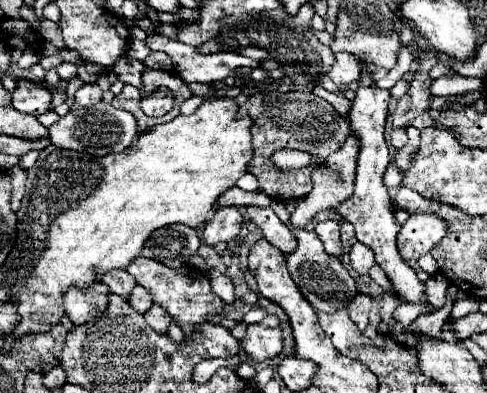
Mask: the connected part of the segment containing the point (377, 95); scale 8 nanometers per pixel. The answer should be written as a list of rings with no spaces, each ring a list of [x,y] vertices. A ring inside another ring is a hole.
[[[361,60],[361,76],[359,76],[359,88],[355,90],[353,106],[349,112],[351,130],[359,142],[359,156],[357,156],[357,176],[355,176],[355,192],[351,198],[347,198],[343,204],[339,204],[335,210],[355,226],[355,236],[359,242],[371,246],[375,252],[375,262],[385,270],[389,280],[395,286],[395,292],[405,302],[425,302],[423,296],[423,282],[415,276],[413,268],[401,258],[397,250],[397,232],[401,226],[395,220],[395,208],[393,200],[389,196],[387,186],[383,184],[383,176],[389,166],[389,152],[383,138],[385,130],[385,118],[387,118],[387,106],[389,106],[389,90],[379,90],[373,82],[369,64]]]

